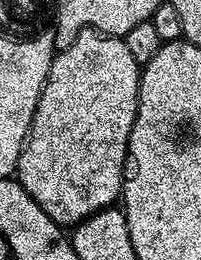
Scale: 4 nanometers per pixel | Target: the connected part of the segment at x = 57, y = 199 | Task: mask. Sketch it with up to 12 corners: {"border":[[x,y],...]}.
{"border":[[83,29],[17,180],[60,227],[120,200],[141,67]]}

